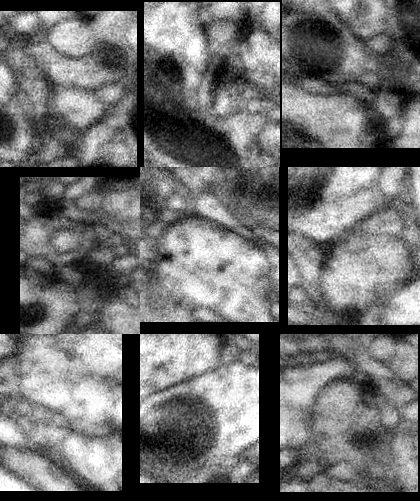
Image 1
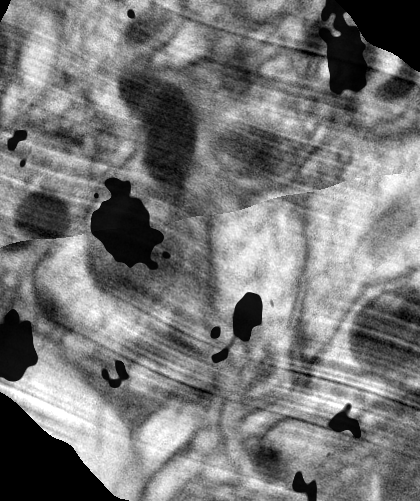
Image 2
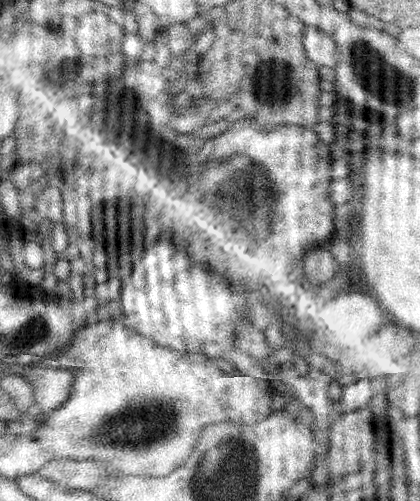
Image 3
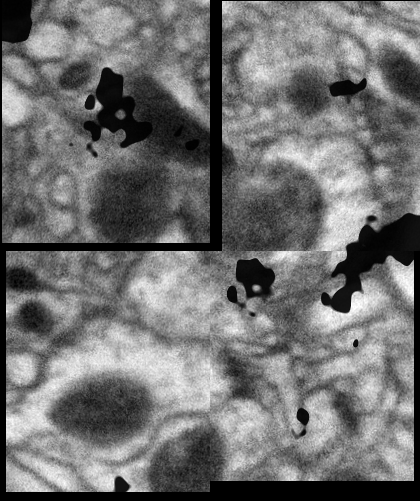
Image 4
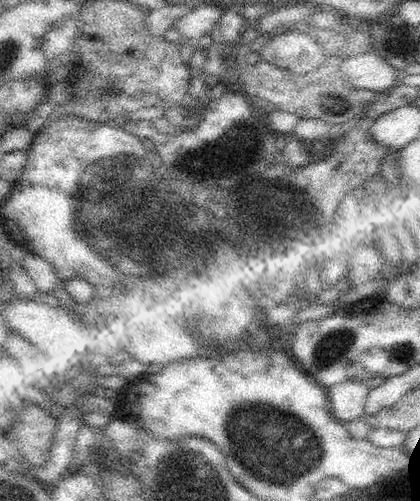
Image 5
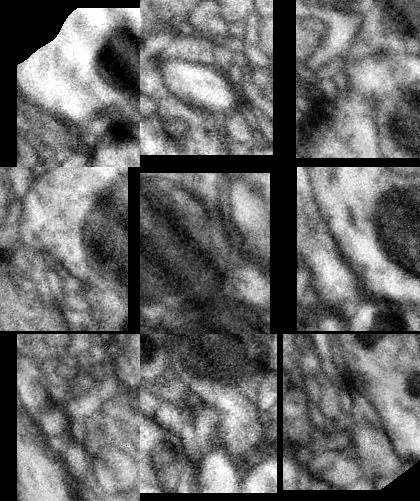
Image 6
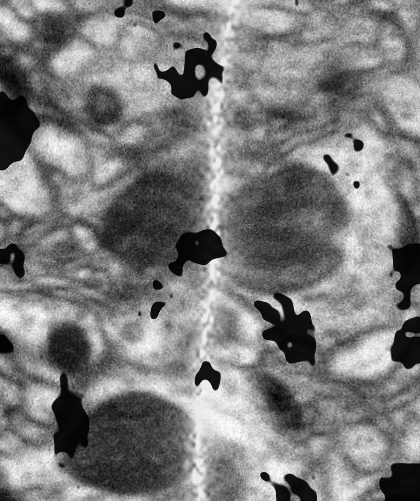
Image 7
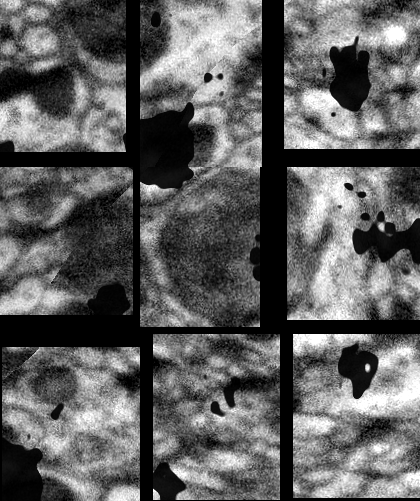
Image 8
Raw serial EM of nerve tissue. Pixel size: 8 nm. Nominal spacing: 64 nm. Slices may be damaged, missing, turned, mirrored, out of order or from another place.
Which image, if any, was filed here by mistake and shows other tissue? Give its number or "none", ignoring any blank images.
none

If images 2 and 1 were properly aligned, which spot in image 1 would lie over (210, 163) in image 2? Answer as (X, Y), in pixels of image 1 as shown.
(183, 167)

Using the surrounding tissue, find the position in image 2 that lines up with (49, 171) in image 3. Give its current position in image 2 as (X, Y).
(247, 58)

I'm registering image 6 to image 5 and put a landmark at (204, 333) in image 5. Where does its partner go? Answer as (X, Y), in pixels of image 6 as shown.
(301, 232)

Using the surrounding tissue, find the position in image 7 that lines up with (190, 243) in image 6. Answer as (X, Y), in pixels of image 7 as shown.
(244, 261)

